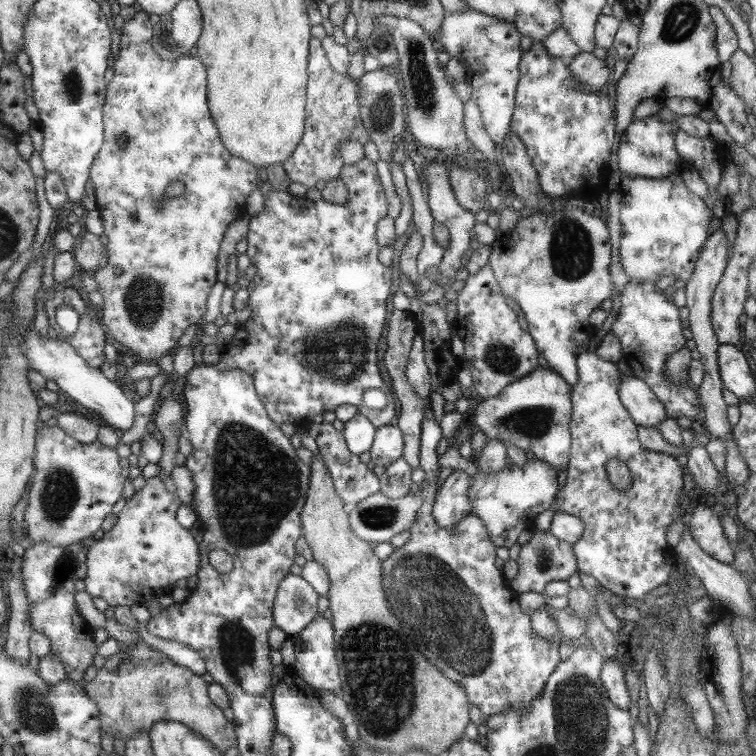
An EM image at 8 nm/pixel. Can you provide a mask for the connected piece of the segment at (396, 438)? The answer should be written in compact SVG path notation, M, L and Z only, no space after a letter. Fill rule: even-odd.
M390 424L379 427L371 446L370 454L373 464L378 466L390 466L395 460L398 460L404 448L404 438L398 425Z

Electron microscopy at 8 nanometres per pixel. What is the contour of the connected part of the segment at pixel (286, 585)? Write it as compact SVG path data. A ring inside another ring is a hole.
M287 574L276 594L275 626L287 636L298 635L318 616L319 595L300 575Z

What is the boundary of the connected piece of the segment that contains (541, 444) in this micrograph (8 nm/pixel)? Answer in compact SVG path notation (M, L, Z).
M538 366L519 381L511 382L499 396L484 399L474 412L473 422L487 439L514 445L524 452L532 450L536 459L556 469L568 470L571 460L571 420L574 404L572 384L550 367Z

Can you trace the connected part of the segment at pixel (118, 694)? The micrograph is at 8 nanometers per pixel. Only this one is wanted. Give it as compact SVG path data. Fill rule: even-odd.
M136 639L130 643L117 644L117 651L106 660L106 664L98 669L96 677L92 681L85 682L83 689L95 700L99 707L100 719L103 722L104 732L115 738L128 740L137 733L149 733L152 726L161 721L173 721L183 723L190 727L204 739L215 743L223 754L228 748L238 746L238 736L235 734L234 724L226 720L223 710L218 708L208 696L209 683L205 682L201 675L171 662L166 654L161 654L147 646L144 639Z

